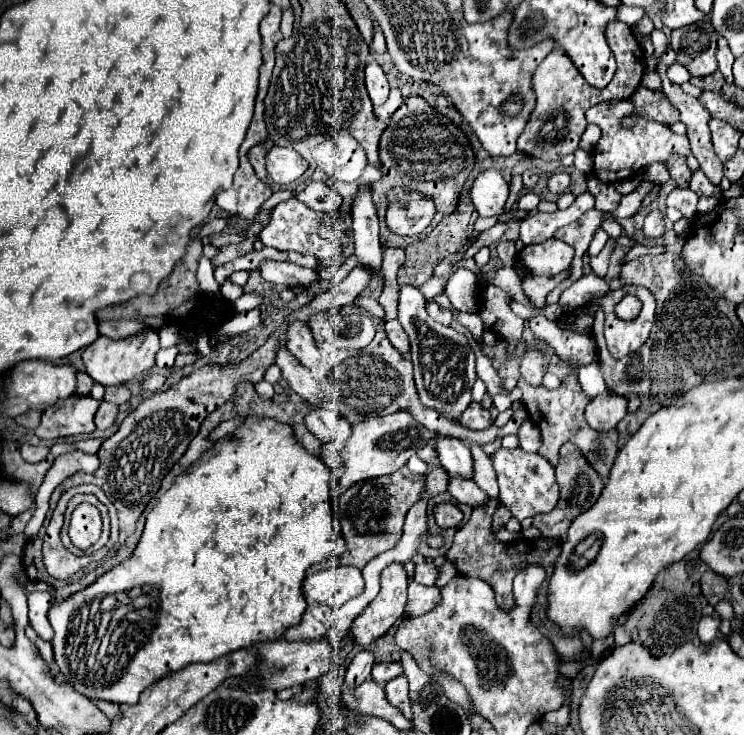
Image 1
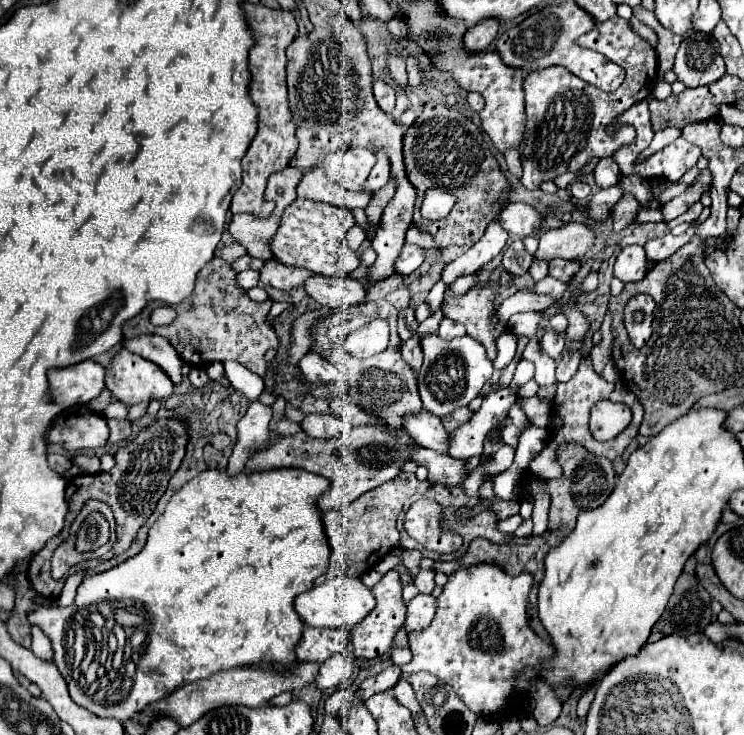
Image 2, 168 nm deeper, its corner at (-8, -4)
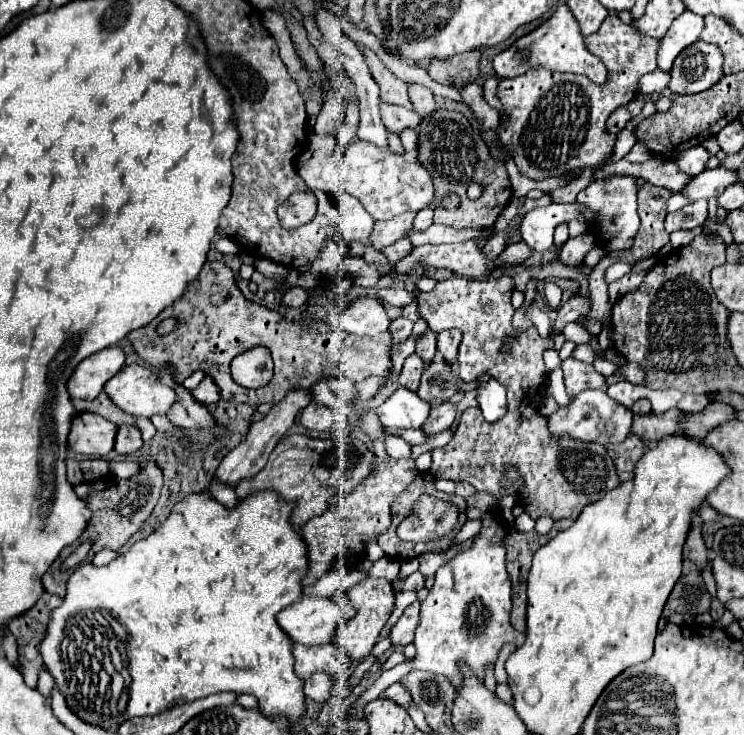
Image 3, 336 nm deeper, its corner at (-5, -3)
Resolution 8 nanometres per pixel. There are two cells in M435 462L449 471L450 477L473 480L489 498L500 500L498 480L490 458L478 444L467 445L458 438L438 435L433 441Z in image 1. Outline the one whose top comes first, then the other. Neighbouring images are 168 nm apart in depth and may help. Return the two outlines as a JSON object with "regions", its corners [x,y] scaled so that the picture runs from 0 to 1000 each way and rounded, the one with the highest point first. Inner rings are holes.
{"regions":[[[[589,592],[582,600],[586,614],[585,629],[603,641],[605,649],[637,650],[637,624],[630,605],[602,593]]],[[[634,604],[630,607],[637,624],[637,650],[634,652],[647,663],[657,678],[672,680],[669,653],[659,623],[648,612],[648,607]]]]}

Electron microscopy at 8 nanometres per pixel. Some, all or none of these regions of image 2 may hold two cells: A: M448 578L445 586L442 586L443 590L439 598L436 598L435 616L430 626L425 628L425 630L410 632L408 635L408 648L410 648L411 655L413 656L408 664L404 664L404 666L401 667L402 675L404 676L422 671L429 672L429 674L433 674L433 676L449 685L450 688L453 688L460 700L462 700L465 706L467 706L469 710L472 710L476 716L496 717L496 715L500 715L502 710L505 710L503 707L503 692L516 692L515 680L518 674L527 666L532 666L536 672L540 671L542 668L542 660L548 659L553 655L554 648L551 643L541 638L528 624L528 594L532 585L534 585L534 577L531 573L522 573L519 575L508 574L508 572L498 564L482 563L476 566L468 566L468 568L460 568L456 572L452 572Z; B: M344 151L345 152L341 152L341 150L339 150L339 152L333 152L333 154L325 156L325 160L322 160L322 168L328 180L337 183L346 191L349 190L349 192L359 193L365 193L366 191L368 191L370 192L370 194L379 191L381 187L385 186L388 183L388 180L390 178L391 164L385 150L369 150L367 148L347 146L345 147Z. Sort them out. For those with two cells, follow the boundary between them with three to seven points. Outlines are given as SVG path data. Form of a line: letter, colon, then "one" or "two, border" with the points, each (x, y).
A: one
B: two, border (374, 150), (375, 163), (365, 180), (364, 186), (366, 190)

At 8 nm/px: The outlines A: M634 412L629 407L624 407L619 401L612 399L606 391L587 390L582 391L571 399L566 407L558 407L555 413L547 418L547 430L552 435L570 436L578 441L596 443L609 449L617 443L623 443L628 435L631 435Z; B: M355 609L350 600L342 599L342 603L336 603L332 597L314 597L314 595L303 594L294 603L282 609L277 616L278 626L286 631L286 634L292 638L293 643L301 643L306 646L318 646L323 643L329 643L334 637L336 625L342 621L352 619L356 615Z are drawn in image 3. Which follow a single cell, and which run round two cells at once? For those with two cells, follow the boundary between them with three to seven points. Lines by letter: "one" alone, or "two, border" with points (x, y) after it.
A: one
B: one

